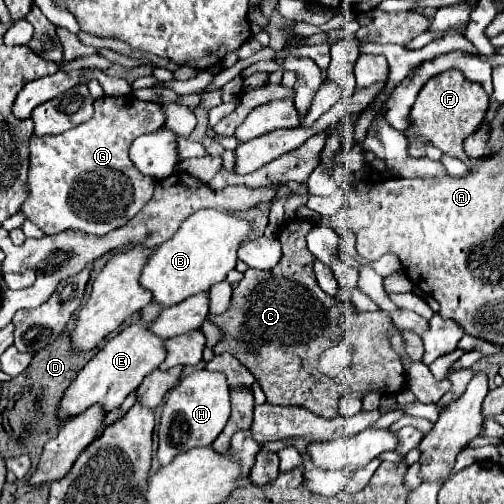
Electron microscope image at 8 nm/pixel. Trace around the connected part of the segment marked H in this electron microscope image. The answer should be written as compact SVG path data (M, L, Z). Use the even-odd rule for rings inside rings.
M196 369L168 393L160 429L158 429L158 461L160 465L168 465L178 453L188 451L196 445L210 445L222 433L226 421L230 417L230 387L226 383L224 373Z

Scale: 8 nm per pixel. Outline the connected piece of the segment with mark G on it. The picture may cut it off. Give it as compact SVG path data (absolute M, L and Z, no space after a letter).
M134 95L124 97L102 97L94 103L94 115L88 123L76 125L58 135L46 135L30 139L30 179L28 199L24 201L22 213L34 221L46 235L54 235L66 229L78 229L92 235L104 235L116 227L122 227L132 219L154 195L156 179L140 175L128 157L130 145L136 137L156 131L164 125L162 105L146 103Z

